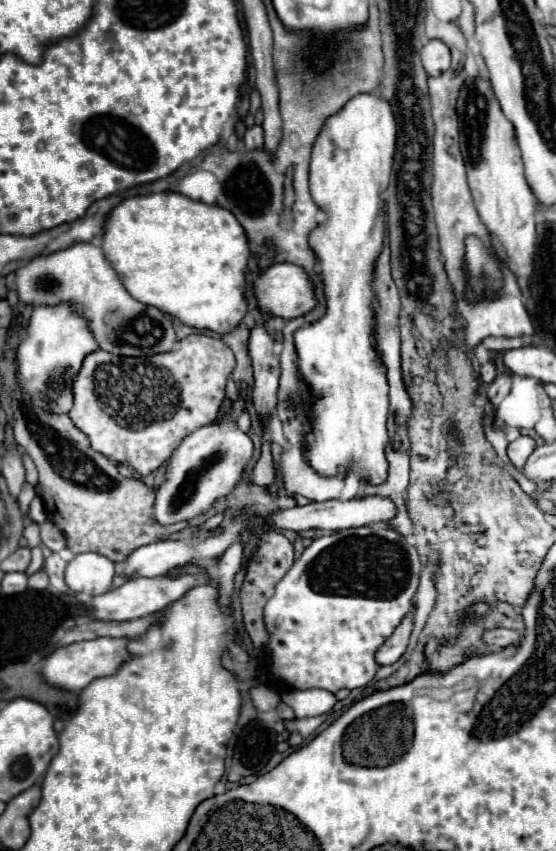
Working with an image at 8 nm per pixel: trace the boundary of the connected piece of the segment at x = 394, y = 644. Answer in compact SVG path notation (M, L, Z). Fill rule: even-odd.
M414 610L410 614L406 614L406 618L400 622L400 626L394 630L394 634L378 648L378 652L376 652L378 664L382 664L382 666L394 664L406 652L408 638L412 632L412 618L414 618Z

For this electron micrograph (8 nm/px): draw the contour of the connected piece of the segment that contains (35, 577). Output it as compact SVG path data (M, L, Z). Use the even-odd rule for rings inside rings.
M40 570L40 572L32 574L32 576L28 578L28 586L30 586L32 590L44 590L44 588L48 586L48 576L46 576L46 572Z

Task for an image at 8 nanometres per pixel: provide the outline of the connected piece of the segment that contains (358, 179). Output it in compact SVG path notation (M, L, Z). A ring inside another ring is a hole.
M358 94L354 96L338 114L334 114L326 126L322 128L314 150L312 150L312 162L310 162L310 194L314 198L314 202L320 206L320 210L326 214L326 222L318 224L310 236L308 236L308 244L312 248L312 252L316 254L316 264L320 266L320 278L324 284L324 296L326 296L326 314L312 322L306 324L302 328L298 328L294 332L294 346L296 346L296 372L298 376L308 384L312 396L316 398L314 404L310 406L310 430L304 436L304 448L302 448L302 458L304 462L320 476L338 476L338 474L350 474L354 472L360 480L366 480L372 486L384 484L388 478L388 460L386 460L386 446L388 446L388 432L386 432L386 420L388 420L388 380L386 380L386 366L382 362L382 354L372 346L372 330L374 330L374 312L372 312L372 300L374 300L374 292L372 292L372 278L374 278L374 266L376 260L382 252L384 246L384 192L388 188L388 180L390 180L390 172L392 172L392 158L394 158L394 148L396 148L396 122L394 122L394 114L390 110L390 104L374 94Z

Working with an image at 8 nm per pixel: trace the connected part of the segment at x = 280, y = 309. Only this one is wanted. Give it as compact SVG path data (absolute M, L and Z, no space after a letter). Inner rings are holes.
M272 264L270 268L266 268L266 272L260 272L256 276L252 288L254 288L256 306L266 316L280 316L284 320L292 320L306 314L308 310L316 306L314 290L308 282L306 272L294 264Z

